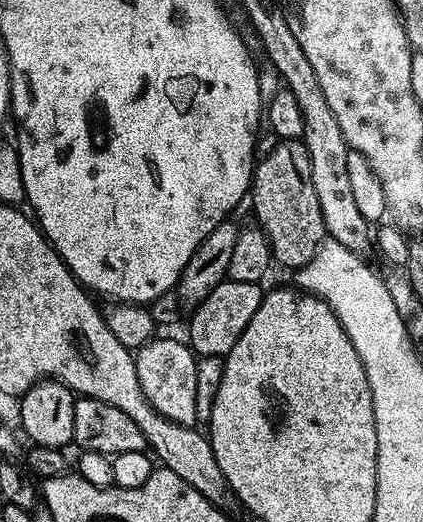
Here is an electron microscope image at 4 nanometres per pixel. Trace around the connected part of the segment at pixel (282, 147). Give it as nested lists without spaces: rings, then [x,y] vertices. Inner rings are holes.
[[[283,139],[274,142],[274,147],[266,153],[265,156],[256,160],[253,168],[253,181],[251,184],[251,200],[253,199],[253,211],[257,214],[256,222],[262,231],[269,238],[269,247],[273,250],[273,258],[279,264],[289,267],[288,269],[296,269],[307,265],[307,261],[311,261],[311,257],[315,257],[315,253],[319,249],[319,245],[324,243],[327,236],[325,234],[325,226],[323,225],[323,209],[319,209],[319,197],[315,197],[315,185],[311,185],[311,157],[307,153],[304,142],[301,139]]]

